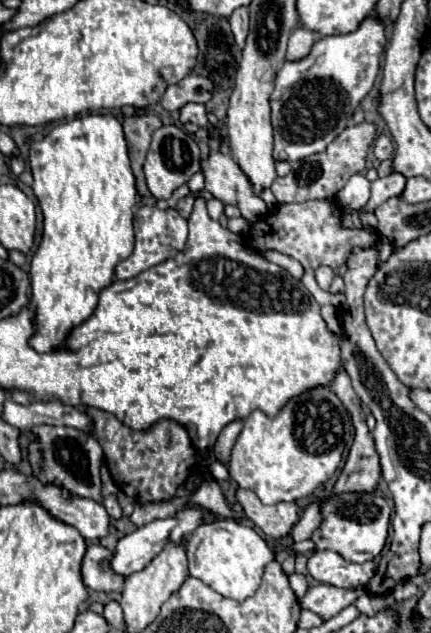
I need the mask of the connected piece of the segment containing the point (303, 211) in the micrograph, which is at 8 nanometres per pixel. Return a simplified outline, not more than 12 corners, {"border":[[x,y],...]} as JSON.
{"border":[[335,200],[283,204],[249,232],[255,250],[301,262],[302,284],[320,305],[319,266],[343,266],[373,230],[341,226]]}

